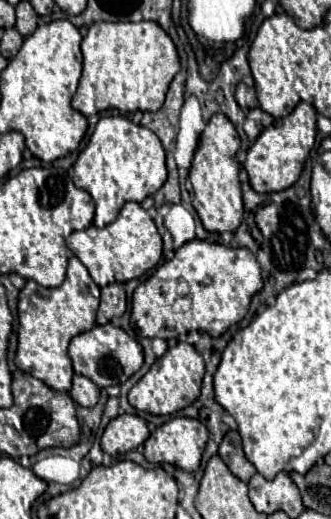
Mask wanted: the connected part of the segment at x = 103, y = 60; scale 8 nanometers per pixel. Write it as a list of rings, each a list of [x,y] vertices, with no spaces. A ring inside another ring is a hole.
[[[95,21],[81,41],[83,75],[73,95],[73,107],[85,117],[105,109],[157,111],[165,101],[167,87],[181,69],[177,47],[155,21],[107,23]]]

